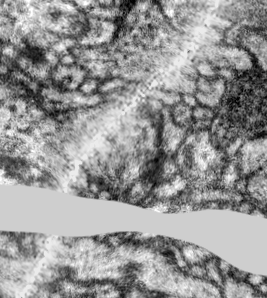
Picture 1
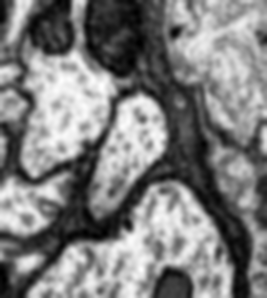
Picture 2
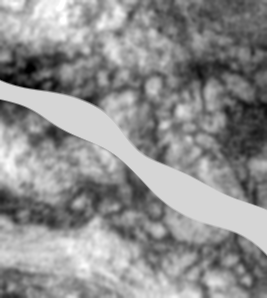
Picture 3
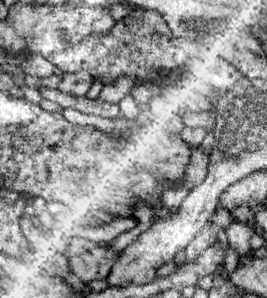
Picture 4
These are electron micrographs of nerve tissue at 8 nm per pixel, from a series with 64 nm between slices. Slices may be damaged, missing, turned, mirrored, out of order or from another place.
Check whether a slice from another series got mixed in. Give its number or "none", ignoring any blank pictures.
2

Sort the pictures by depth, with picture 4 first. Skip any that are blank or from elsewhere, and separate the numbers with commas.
4, 1, 3

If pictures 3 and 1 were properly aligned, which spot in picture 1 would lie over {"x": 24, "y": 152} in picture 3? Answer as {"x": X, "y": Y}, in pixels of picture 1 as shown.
{"x": 26, "y": 126}

